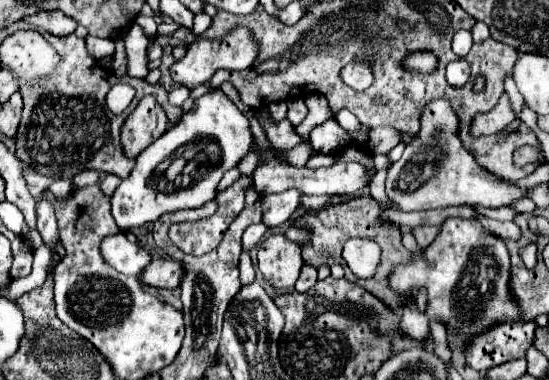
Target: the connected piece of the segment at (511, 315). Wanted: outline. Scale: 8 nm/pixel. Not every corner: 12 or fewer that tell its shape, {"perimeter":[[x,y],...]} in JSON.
{"perimeter":[[446,218],[426,260],[394,268],[390,286],[428,288],[428,310],[400,328],[450,344],[520,320],[510,256],[478,220]]}

